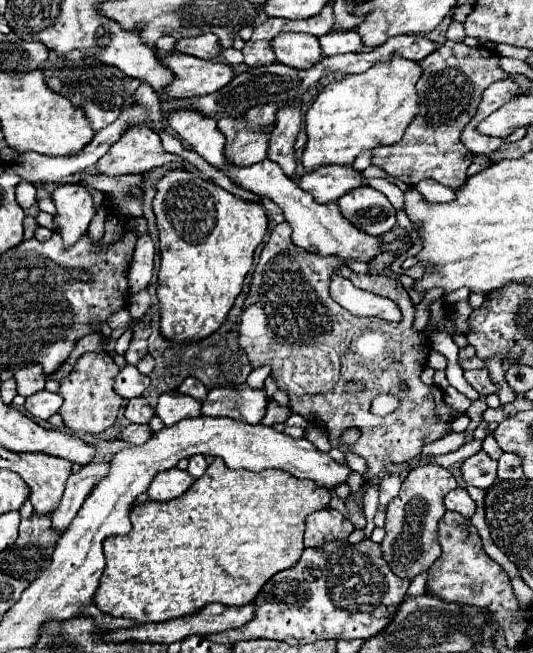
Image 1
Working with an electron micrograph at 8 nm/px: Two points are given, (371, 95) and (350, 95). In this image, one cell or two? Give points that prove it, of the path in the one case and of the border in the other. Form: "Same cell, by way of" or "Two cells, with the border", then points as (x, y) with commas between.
Same cell, by way of (370, 98)

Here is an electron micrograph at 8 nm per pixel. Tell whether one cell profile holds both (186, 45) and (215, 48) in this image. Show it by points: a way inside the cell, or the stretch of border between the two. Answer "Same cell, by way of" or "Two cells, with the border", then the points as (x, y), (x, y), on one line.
Same cell, by way of (201, 45)

